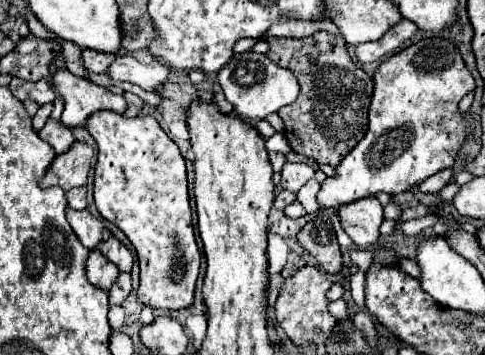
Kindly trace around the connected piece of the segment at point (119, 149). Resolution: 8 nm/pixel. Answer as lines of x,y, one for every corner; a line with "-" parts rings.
112,111
92,113
84,127
98,143
98,163
94,175
94,203
100,215
114,223
134,245
140,261
138,299
152,309
186,309
194,301
194,285
200,269
200,251
192,231
192,211
188,203
186,163
176,143
162,131
154,117
124,117

